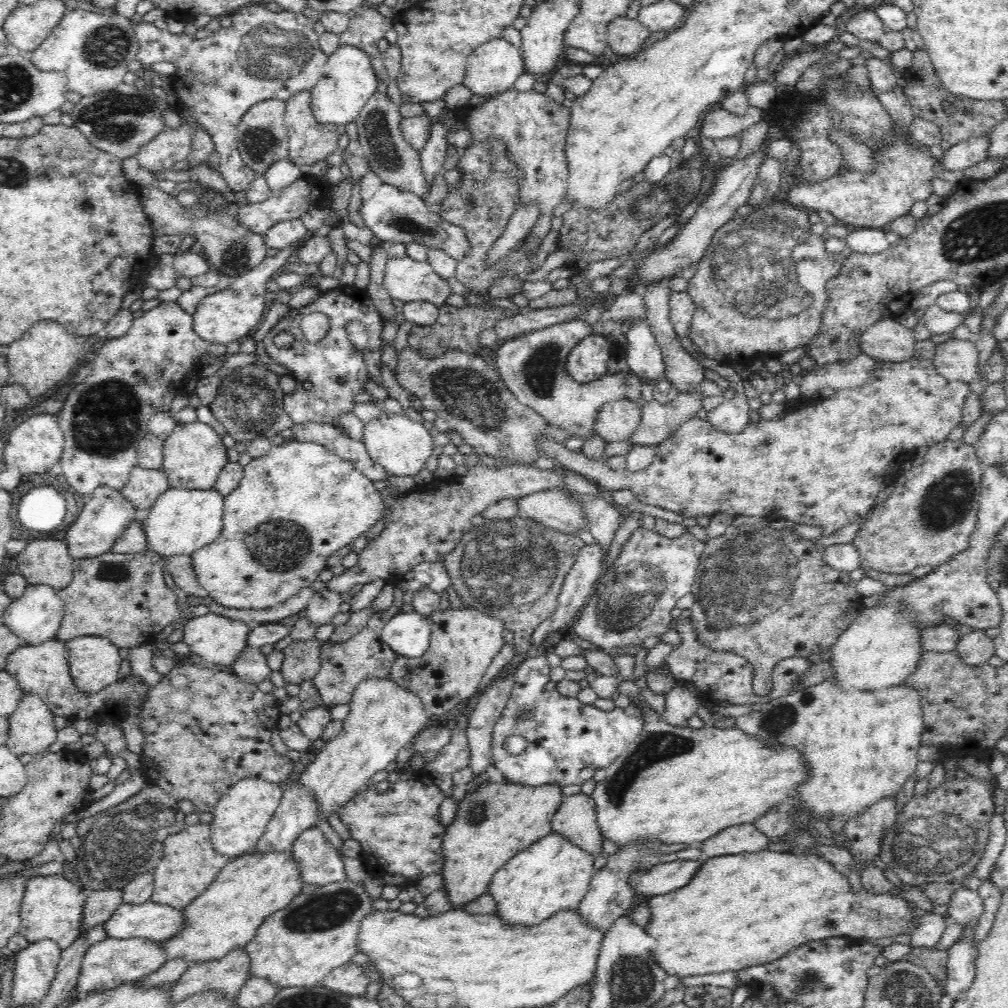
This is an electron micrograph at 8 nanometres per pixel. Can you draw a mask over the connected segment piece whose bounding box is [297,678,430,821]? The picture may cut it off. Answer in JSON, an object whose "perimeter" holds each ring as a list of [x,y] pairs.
{"perimeter":[[[389,678],[362,680],[356,686],[349,705],[350,712],[338,736],[316,751],[315,760],[298,776],[297,784],[314,793],[320,807],[320,821],[326,821],[331,813],[351,802],[376,772],[396,761],[398,750],[410,746],[428,726],[430,717],[413,692]]]}

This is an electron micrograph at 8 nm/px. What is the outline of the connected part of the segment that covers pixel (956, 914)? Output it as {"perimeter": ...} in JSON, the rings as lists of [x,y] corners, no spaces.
{"perimeter":[[[958,886],[950,896],[947,912],[960,925],[973,926],[976,929],[984,912],[984,903],[977,891]]]}

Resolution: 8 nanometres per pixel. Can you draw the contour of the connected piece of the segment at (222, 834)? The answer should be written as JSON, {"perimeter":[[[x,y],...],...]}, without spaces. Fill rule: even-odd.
{"perimeter":[[[243,778],[232,784],[213,812],[211,843],[216,853],[235,859],[250,852],[264,836],[281,804],[283,793],[284,790],[278,784],[260,778]]]}

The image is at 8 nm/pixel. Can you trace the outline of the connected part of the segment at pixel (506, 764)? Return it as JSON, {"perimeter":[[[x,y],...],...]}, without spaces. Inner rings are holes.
{"perimeter":[[[546,655],[528,657],[524,659],[516,670],[516,683],[511,690],[510,698],[495,722],[491,734],[491,753],[493,765],[502,772],[506,779],[514,783],[522,783],[530,788],[540,788],[543,784],[556,783],[561,788],[570,784],[584,784],[592,778],[598,768],[610,766],[616,758],[623,755],[628,747],[634,744],[636,737],[643,731],[643,714],[635,706],[626,708],[615,707],[613,710],[604,711],[594,705],[583,704],[577,697],[564,697],[558,691],[546,691],[544,686],[550,681],[550,665]],[[524,710],[531,710],[531,719],[519,721],[517,717]],[[518,734],[528,740],[527,747],[518,755],[512,755],[504,749],[504,739]]]}

